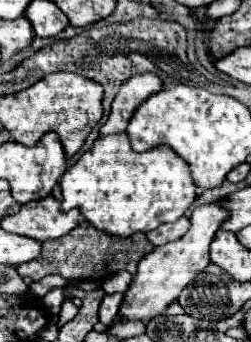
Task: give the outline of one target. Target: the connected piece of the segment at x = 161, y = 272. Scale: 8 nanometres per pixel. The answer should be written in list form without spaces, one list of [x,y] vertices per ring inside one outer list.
[[[213,202],[213,204],[197,206],[189,220],[191,220],[191,228],[183,238],[155,248],[139,262],[137,274],[129,290],[125,292],[125,300],[121,302],[121,308],[119,308],[119,312],[123,314],[123,322],[129,322],[129,320],[149,322],[151,318],[161,314],[171,302],[177,300],[181,290],[211,262],[209,244],[213,242],[221,224],[229,220],[229,212],[221,206],[221,202]]]

